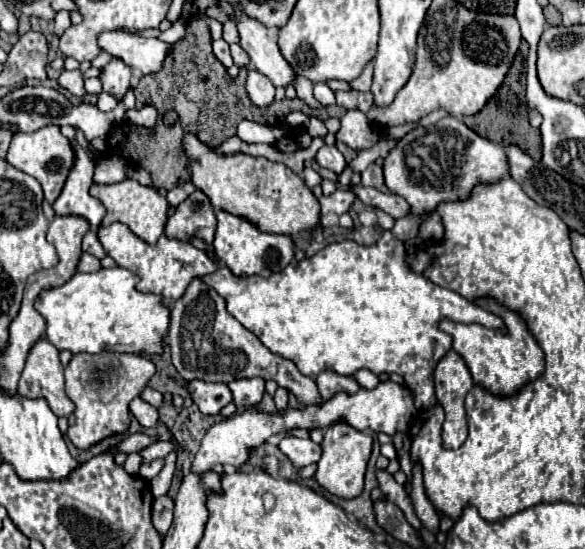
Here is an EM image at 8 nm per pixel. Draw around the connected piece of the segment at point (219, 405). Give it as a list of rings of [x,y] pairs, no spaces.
[[[193,380],[189,382],[189,392],[203,414],[219,414],[233,400],[229,386],[221,382]]]

